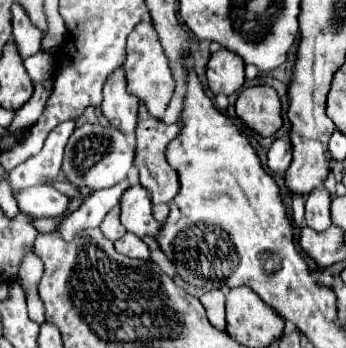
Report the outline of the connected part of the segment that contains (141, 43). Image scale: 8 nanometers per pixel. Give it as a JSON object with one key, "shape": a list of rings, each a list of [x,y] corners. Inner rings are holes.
{"shape":[[[145,21],[139,23],[133,29],[133,33],[127,37],[127,49],[125,51],[127,51],[127,59],[123,63],[123,69],[125,69],[125,79],[127,79],[127,93],[135,95],[139,101],[143,101],[151,117],[161,119],[165,109],[167,109],[167,103],[173,95],[175,81],[171,77],[167,57],[163,53],[163,47],[159,43],[159,37],[157,37],[153,25],[145,23]]]}

